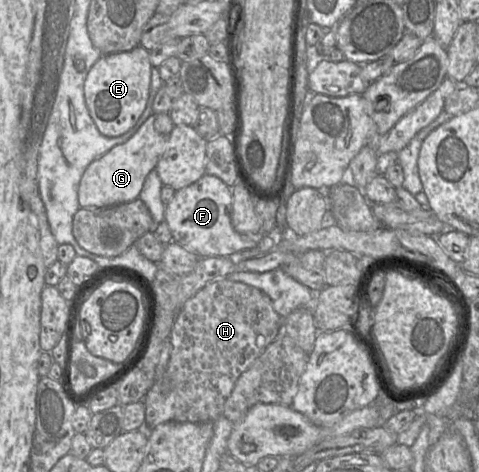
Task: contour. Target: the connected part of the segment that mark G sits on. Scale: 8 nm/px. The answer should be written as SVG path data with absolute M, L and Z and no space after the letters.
M152 113L127 142L113 147L95 159L84 172L78 189L81 208L105 208L128 203L139 198L148 174L156 169L174 128L169 113Z

